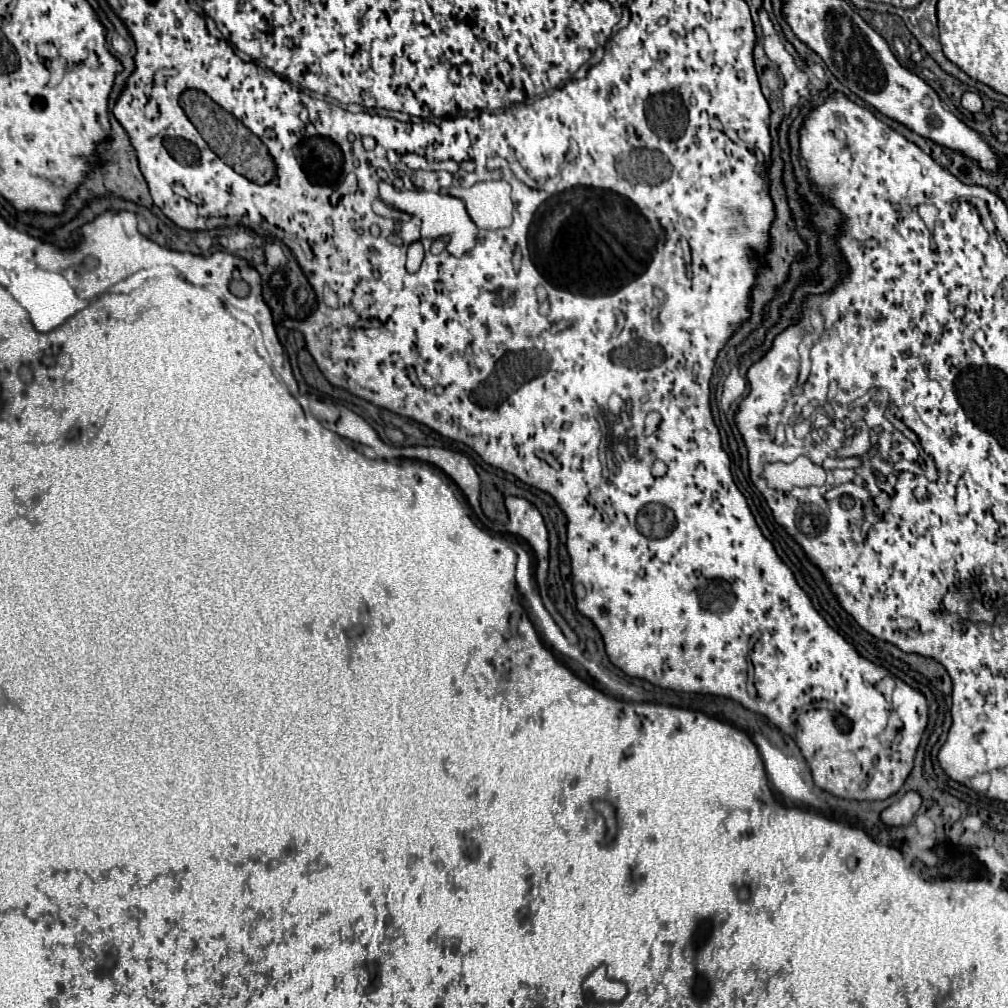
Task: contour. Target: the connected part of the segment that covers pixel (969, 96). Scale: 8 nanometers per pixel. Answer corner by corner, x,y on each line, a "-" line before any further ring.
966,92
962,96
962,106
968,110
968,112
980,112
982,110
982,100
976,92

